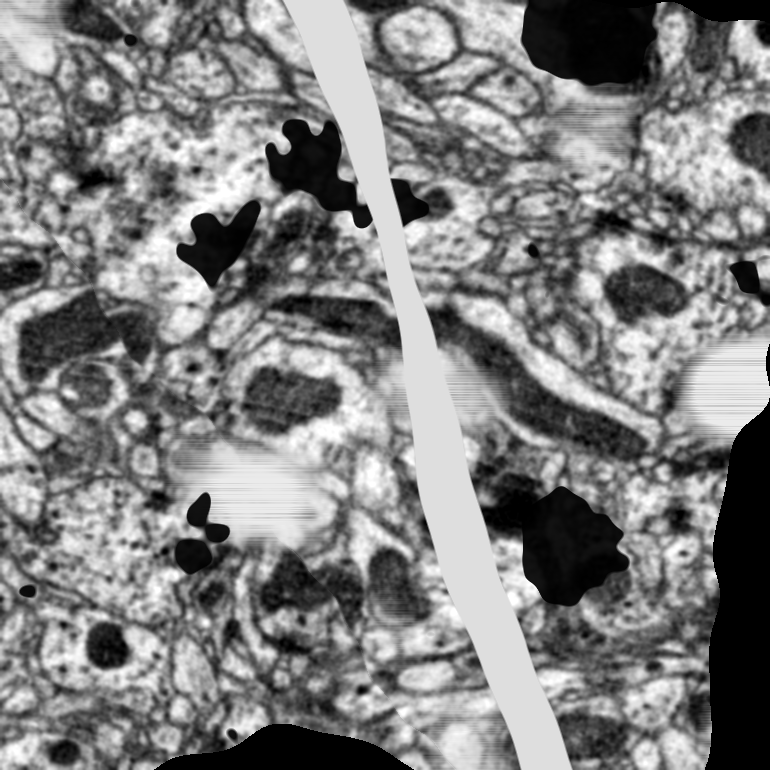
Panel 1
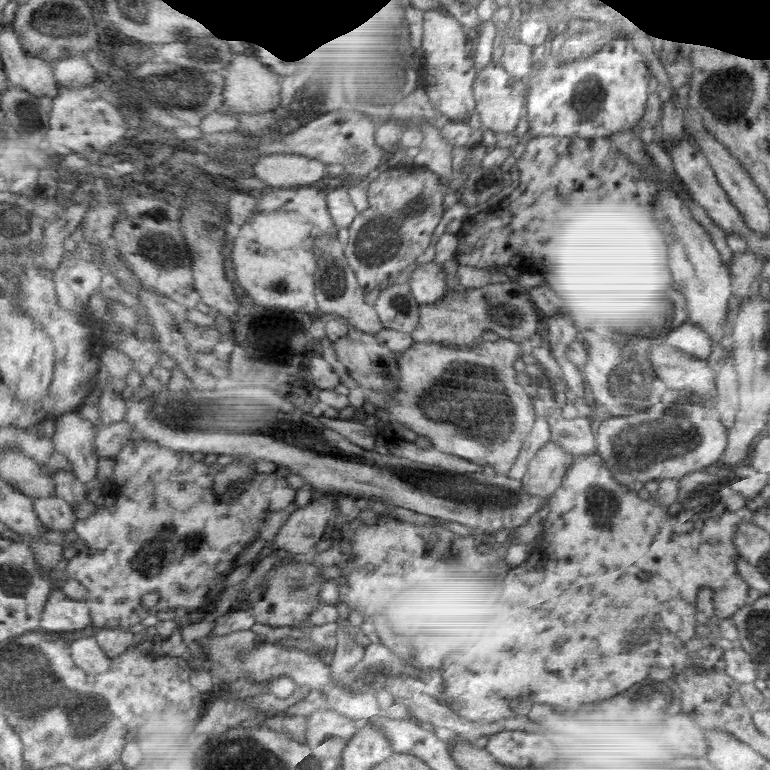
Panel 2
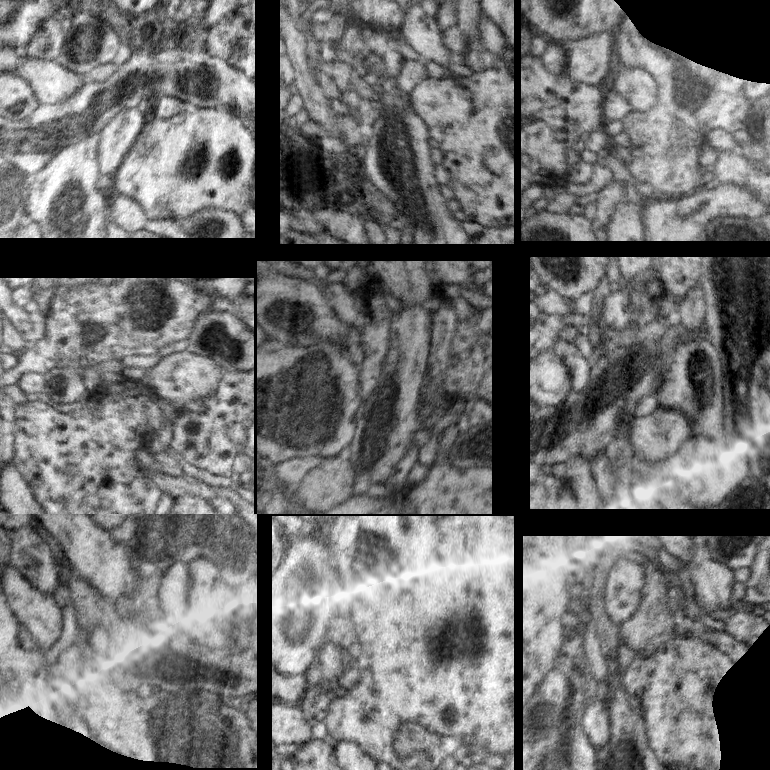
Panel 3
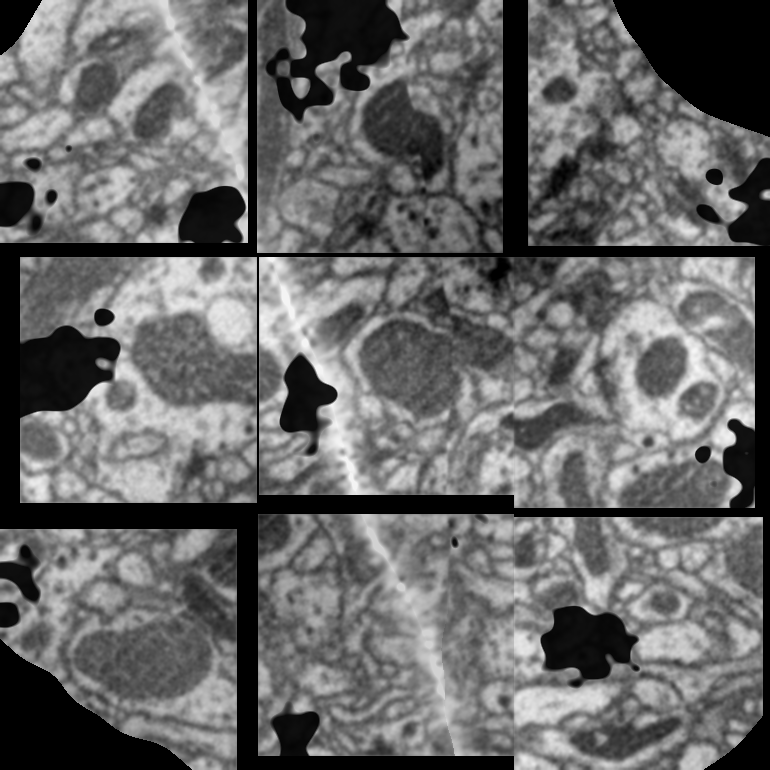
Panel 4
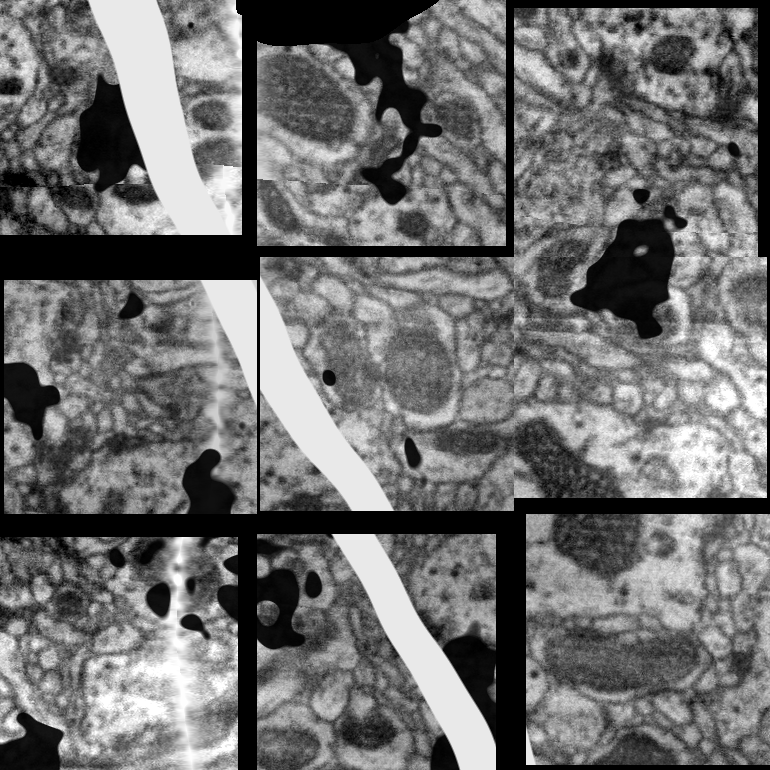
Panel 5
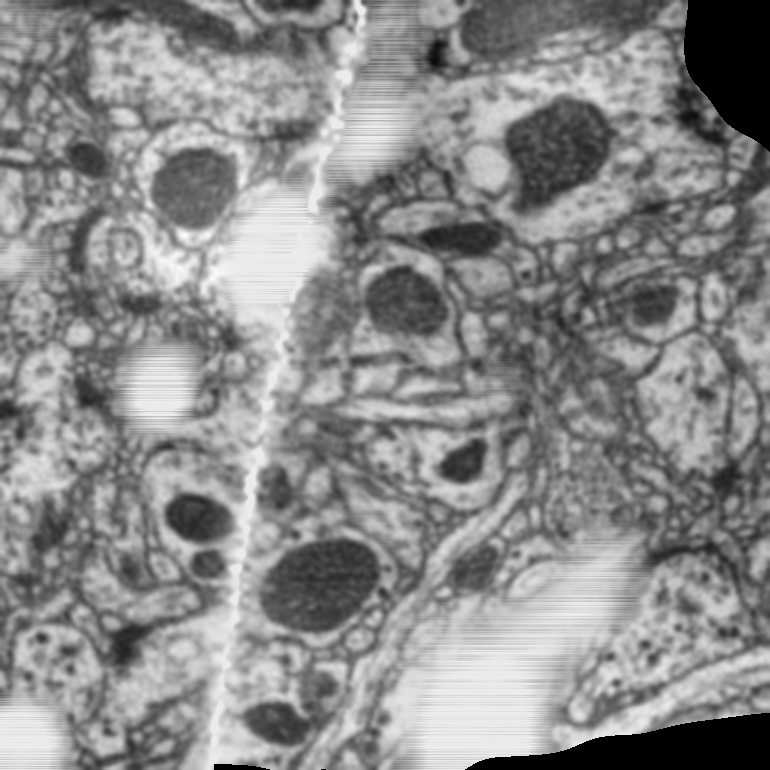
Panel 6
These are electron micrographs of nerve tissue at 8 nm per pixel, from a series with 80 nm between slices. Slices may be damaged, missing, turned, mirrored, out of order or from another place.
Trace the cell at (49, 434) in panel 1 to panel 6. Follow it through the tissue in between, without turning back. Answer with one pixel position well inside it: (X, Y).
(633, 359)

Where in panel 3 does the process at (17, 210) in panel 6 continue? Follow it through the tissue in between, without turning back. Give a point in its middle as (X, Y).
(587, 63)

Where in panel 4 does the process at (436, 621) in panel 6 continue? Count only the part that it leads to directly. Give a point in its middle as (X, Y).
(661, 602)

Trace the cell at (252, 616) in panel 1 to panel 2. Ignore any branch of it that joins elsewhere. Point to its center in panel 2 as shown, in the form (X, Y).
(435, 155)

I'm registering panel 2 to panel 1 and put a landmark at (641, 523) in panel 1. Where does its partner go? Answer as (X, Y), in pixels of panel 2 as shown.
(127, 311)

